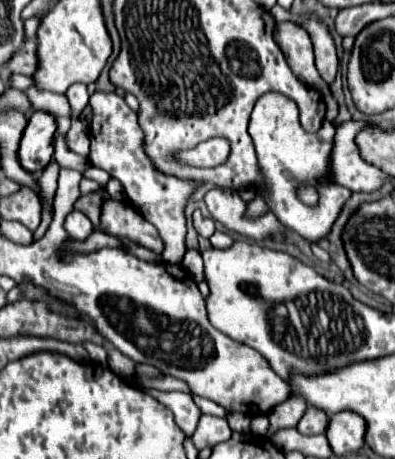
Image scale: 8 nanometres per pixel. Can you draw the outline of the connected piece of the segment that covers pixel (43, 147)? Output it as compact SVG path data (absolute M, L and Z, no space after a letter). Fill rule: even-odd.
M34 111L24 137L20 141L20 165L34 173L44 169L54 153L54 135L56 135L56 117L46 111Z

